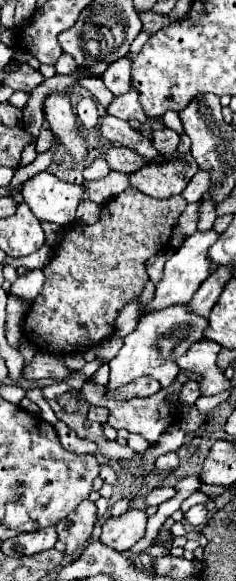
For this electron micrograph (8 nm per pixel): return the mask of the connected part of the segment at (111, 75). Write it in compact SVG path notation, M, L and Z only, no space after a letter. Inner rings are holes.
M123 57L123 59L111 63L101 79L111 93L115 93L115 95L127 93L131 87L131 59Z

